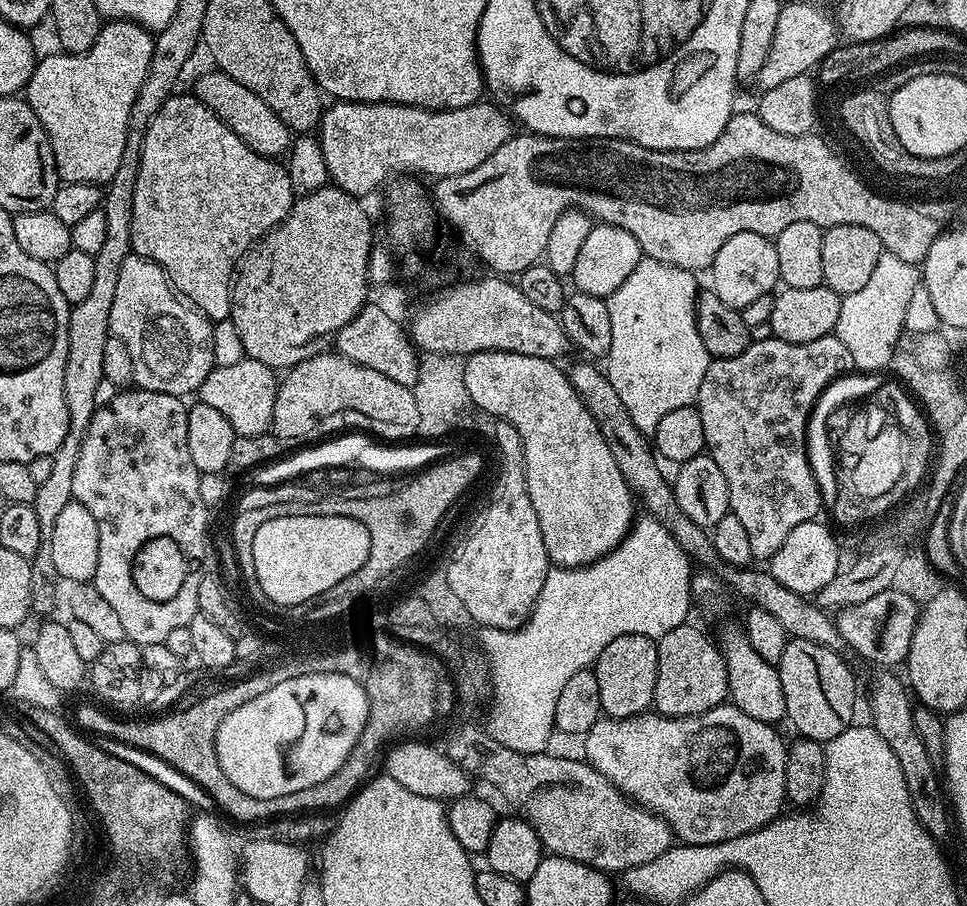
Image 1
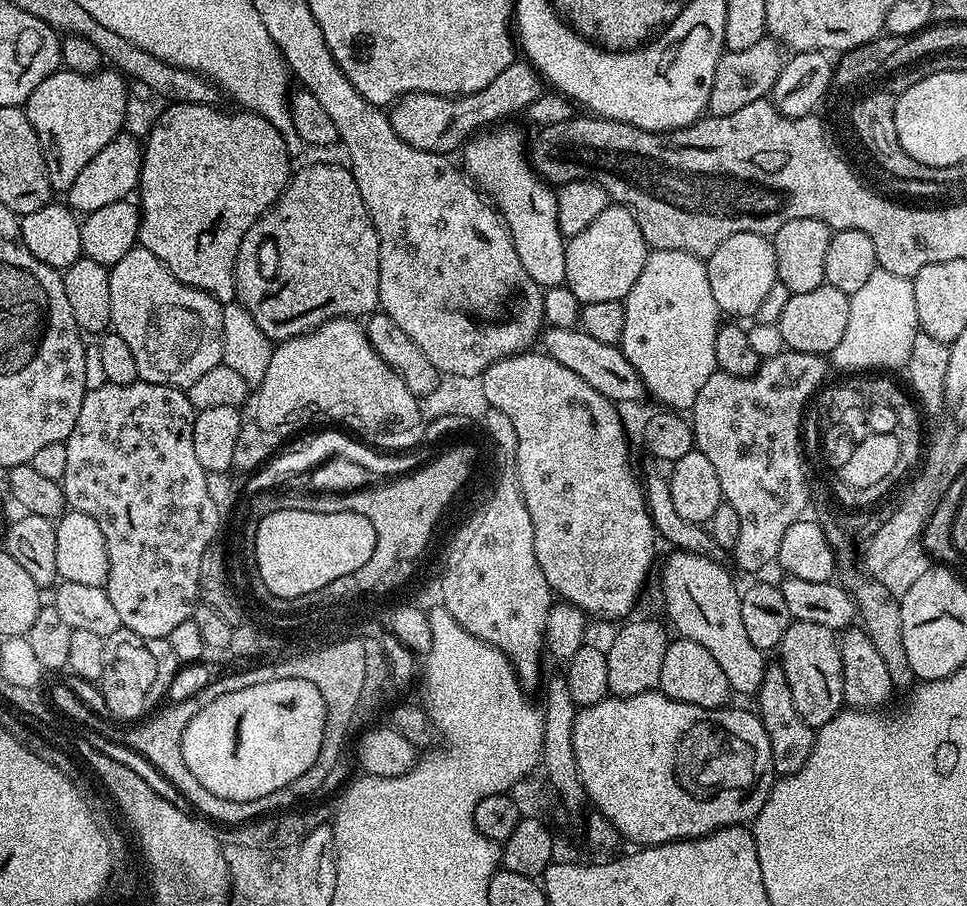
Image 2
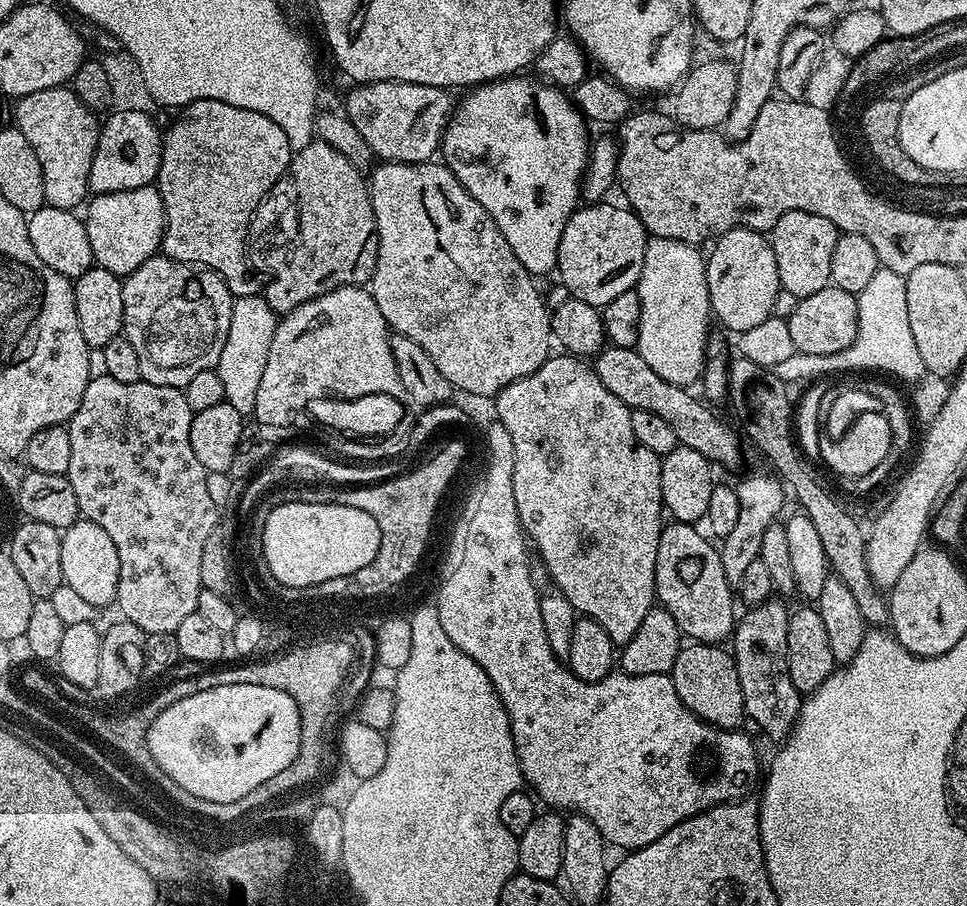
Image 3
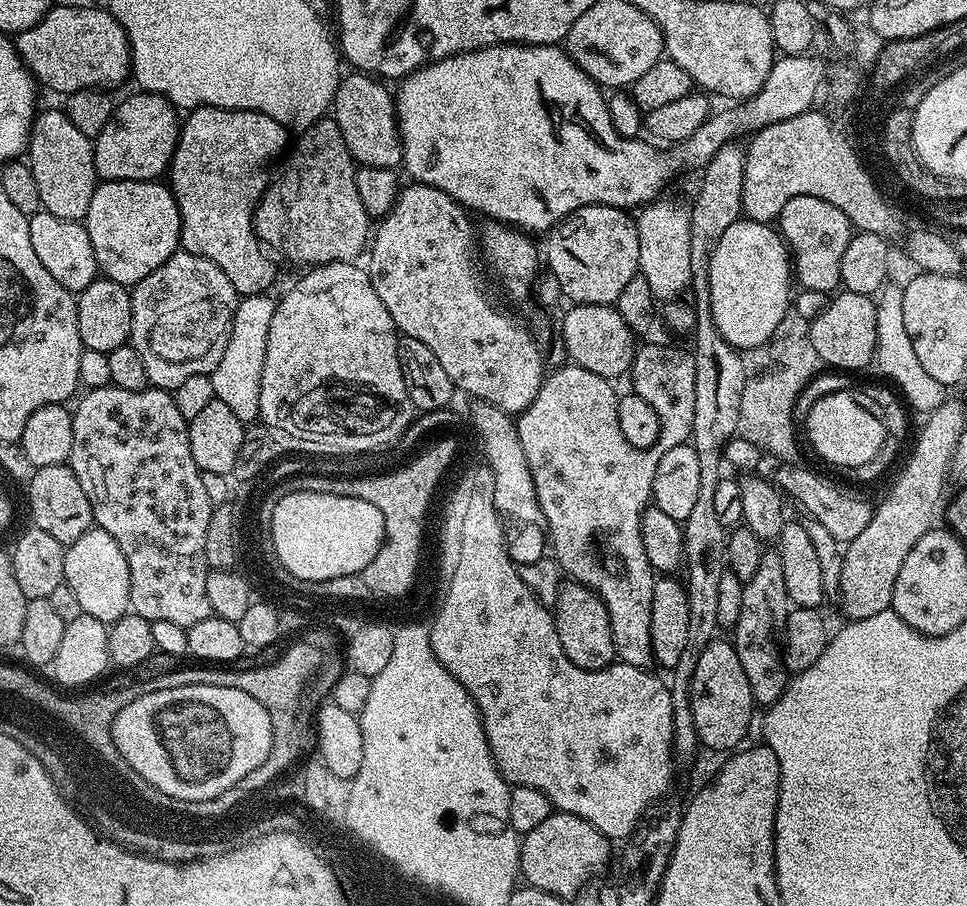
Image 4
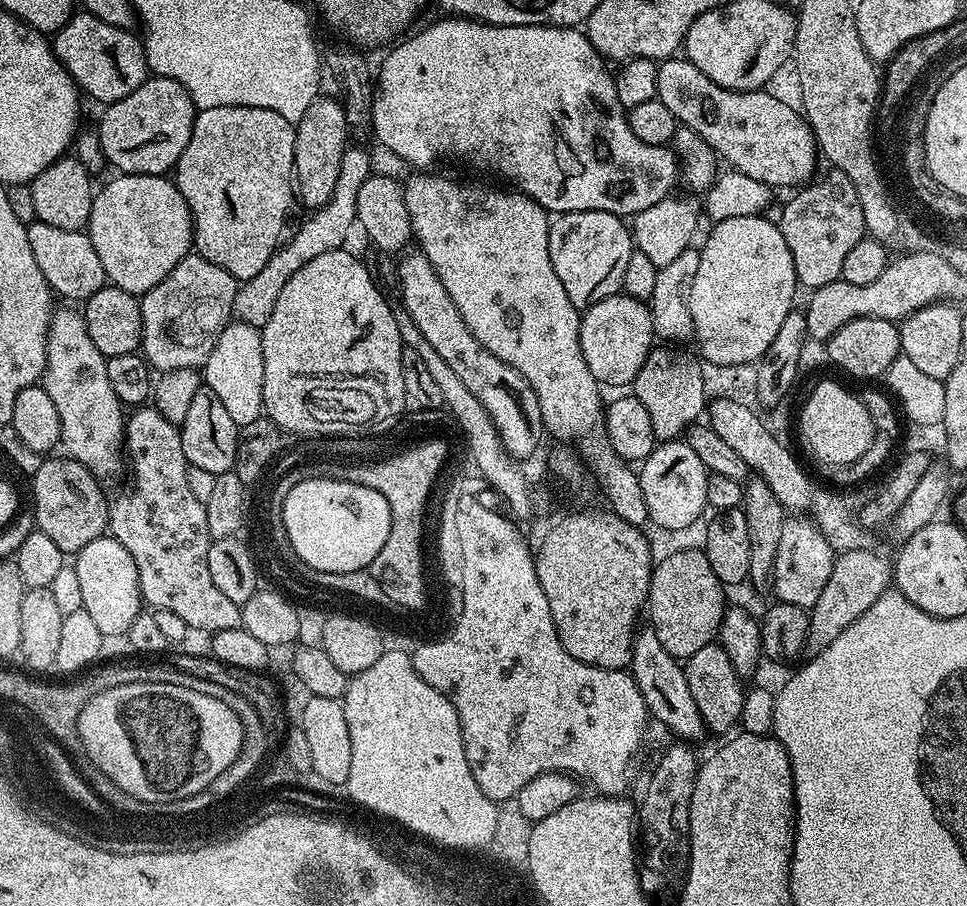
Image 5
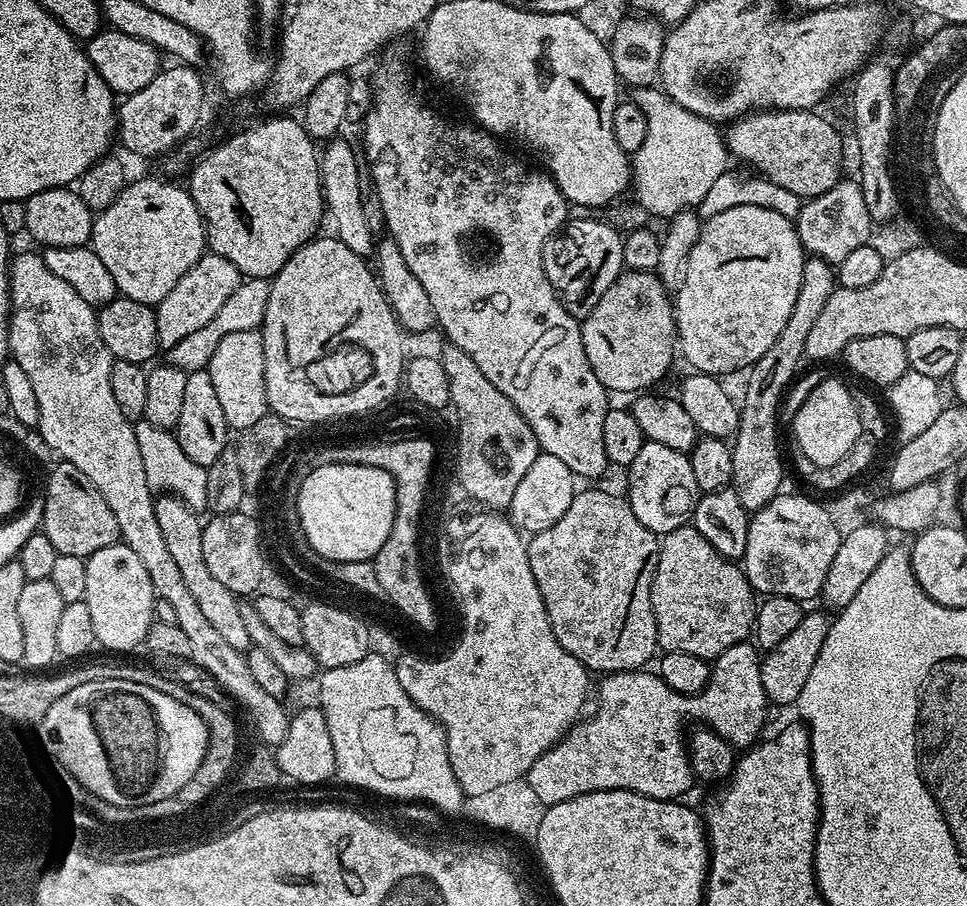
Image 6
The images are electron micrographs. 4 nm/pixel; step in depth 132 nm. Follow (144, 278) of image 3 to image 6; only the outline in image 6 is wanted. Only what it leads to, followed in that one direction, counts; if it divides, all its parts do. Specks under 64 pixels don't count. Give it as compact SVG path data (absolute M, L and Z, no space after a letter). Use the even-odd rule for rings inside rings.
M215 254L201 256L194 266L190 266L190 270L186 270L186 274L182 274L182 278L178 278L174 290L170 290L170 294L155 305L160 348L172 348L182 342L182 338L194 334L194 330L206 326L206 322L210 322L210 318L214 318L214 314L218 314L219 308L226 303L226 298L238 290L241 282L242 277L234 262L226 262L226 258Z

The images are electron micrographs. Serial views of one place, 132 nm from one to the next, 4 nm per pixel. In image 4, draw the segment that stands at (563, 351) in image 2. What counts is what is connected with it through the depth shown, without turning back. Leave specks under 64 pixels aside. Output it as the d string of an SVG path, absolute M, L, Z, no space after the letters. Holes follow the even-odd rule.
M733 438L728 441L723 451L723 459L730 469L737 468L740 474L755 474L763 478L770 478L772 484L780 490L789 501L797 500L800 508L805 513L805 517L818 521L830 534L830 538L847 542L858 538L862 530L866 530L866 525L870 523L873 509L864 508L864 504L856 496L851 496L848 492L843 492L840 488L835 488L824 476L819 476L816 472L811 472L808 466L801 468L788 468L782 466L775 457L767 455L765 451L755 445L752 441L741 438Z

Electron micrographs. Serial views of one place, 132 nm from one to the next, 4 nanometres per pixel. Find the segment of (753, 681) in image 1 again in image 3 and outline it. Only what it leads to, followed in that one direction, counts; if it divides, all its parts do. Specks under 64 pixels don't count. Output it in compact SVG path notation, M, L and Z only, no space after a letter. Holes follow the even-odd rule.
M668 522L661 527L656 559L656 599L659 607L666 609L674 622L678 622L678 630L689 641L720 644L731 637L738 619L734 584L722 571L719 547L712 545L713 541L698 529L696 524L679 522Z

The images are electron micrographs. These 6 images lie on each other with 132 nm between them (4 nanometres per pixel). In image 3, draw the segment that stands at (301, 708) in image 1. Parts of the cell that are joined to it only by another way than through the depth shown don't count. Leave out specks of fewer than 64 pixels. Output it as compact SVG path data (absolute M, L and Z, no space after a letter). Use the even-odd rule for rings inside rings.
M227 684L226 686L207 688L198 694L190 694L190 698L178 698L178 702L174 702L174 706L166 706L166 710L159 712L153 718L152 725L148 727L146 743L148 755L154 762L158 762L158 766L167 776L174 778L174 782L178 786L182 786L182 790L194 794L197 798L204 798L206 802L233 804L238 802L238 798L246 798L246 794L250 794L252 790L258 790L264 783L269 782L270 778L281 773L295 761L299 750L299 732L299 708L290 694L286 694L282 690L274 690L265 684Z

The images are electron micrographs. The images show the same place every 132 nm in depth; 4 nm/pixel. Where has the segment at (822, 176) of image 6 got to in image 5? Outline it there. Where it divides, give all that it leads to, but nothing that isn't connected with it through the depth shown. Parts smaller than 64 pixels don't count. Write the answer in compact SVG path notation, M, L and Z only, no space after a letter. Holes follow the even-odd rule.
M669 58L659 61L656 69L656 99L667 106L674 114L674 118L697 132L701 138L711 146L721 161L724 160L729 169L749 175L755 181L764 183L772 190L778 188L792 188L804 186L817 175L816 160L818 161L818 149L816 136L808 121L799 111L796 112L784 100L771 96L768 90L754 92L735 92L718 86L718 82L710 82L698 66L691 64L687 58Z

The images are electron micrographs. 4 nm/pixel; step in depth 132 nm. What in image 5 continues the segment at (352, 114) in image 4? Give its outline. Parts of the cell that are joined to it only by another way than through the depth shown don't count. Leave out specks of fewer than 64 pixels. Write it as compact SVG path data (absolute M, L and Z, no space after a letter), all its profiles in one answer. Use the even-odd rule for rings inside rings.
M350 146L344 153L342 154L342 166L338 166L338 182L334 184L334 194L330 194L330 198L328 199L327 204L324 204L323 207L313 211L311 213L312 216L308 221L305 222L304 225L301 226L300 229L297 230L296 233L293 234L292 237L285 239L283 243L277 247L276 252L270 258L270 262L266 262L266 266L262 266L262 270L258 270L258 274L254 274L254 278L250 278L249 280L243 281L237 287L236 293L234 294L234 306L232 307L233 317L241 324L249 324L250 326L254 326L255 328L263 330L266 326L266 322L270 322L270 314L274 314L274 306L278 302L278 294L282 294L282 286L286 286L286 282L290 282L290 278L294 278L294 274L298 274L298 270L302 270L302 266L306 266L306 262L314 262L314 258L318 258L318 254L330 254L331 252L339 252L341 249L345 247L344 244L348 240L348 235L351 234L352 228L354 232L354 225L356 224L356 207L358 206L358 190L362 186L362 182L366 182L366 178L370 175L373 175L374 168L372 168L372 160L368 157L368 152L364 148L356 148L356 146Z

